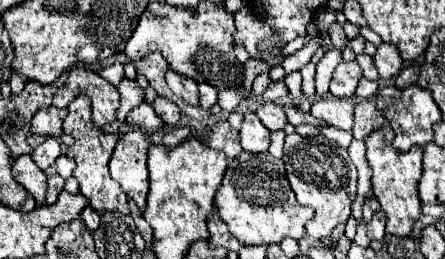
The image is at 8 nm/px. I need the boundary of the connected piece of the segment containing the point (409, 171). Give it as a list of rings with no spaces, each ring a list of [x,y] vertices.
[[[387,125],[365,137],[367,163],[373,169],[371,175],[373,193],[387,217],[387,233],[397,237],[407,237],[413,229],[413,223],[421,215],[421,199],[417,195],[417,183],[421,179],[421,169],[423,169],[423,149],[415,147],[409,149],[407,153],[399,153],[391,143],[393,143],[393,131]]]

